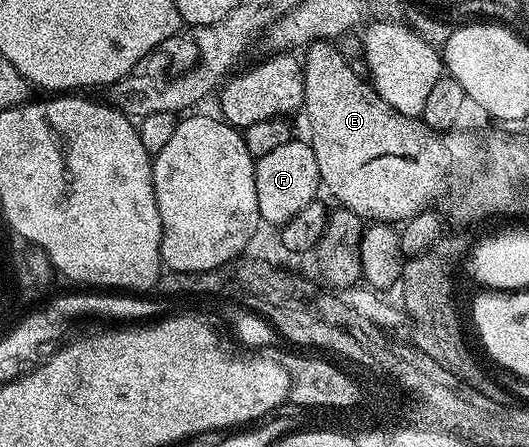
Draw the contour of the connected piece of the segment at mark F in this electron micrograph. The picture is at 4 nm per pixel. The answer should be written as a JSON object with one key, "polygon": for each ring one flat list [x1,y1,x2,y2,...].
{"polygon":[[306,141,281,143,267,155,257,156,254,176,256,177,258,218,263,224,287,223,300,209,304,209,304,205,315,202,317,195,314,194,320,191,316,157,309,142]]}

